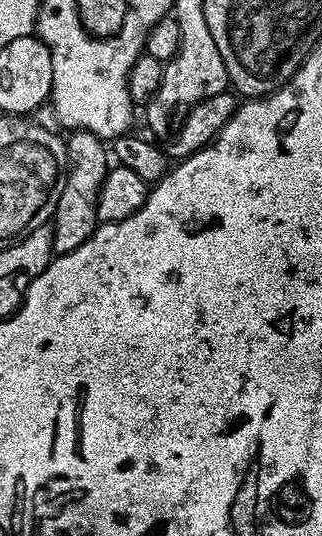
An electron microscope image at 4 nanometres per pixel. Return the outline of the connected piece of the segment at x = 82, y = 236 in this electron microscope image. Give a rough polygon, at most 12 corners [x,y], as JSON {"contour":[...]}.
{"contour":[[65,138],[66,182],[52,218],[55,254],[94,234],[107,146]]}

